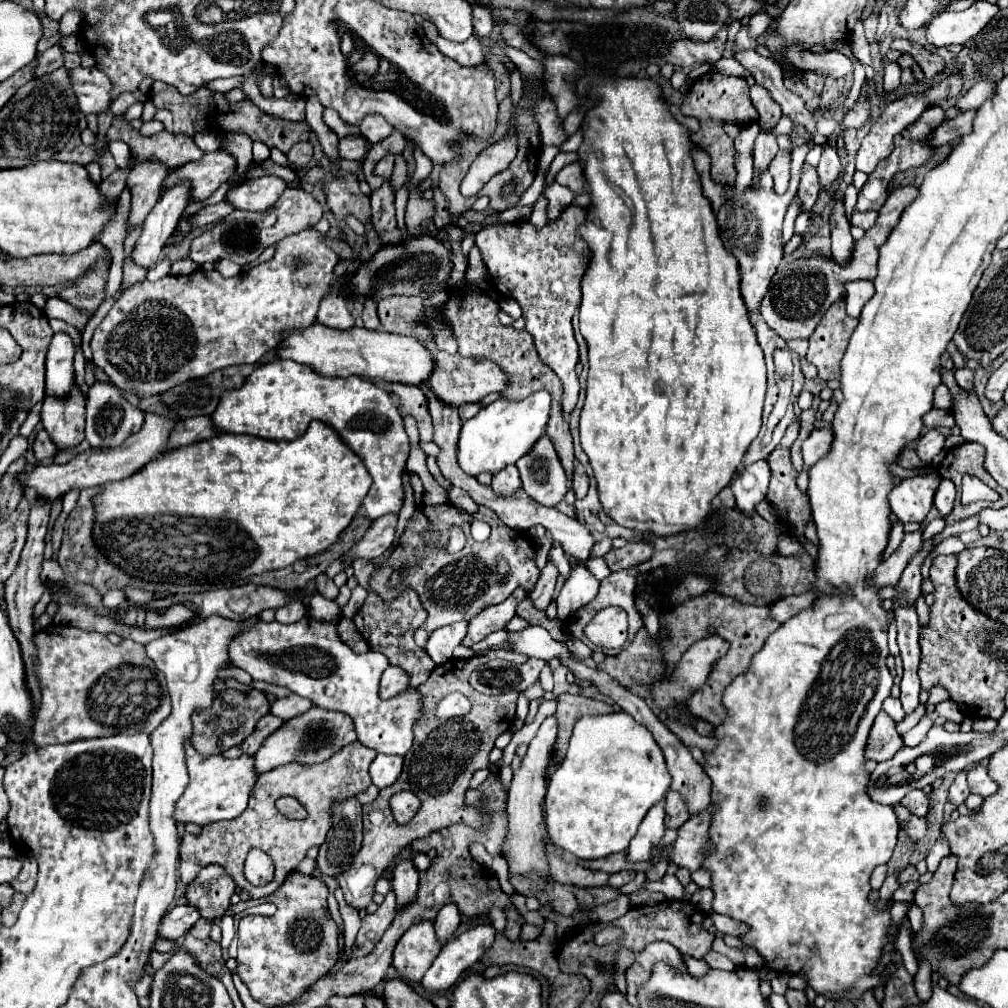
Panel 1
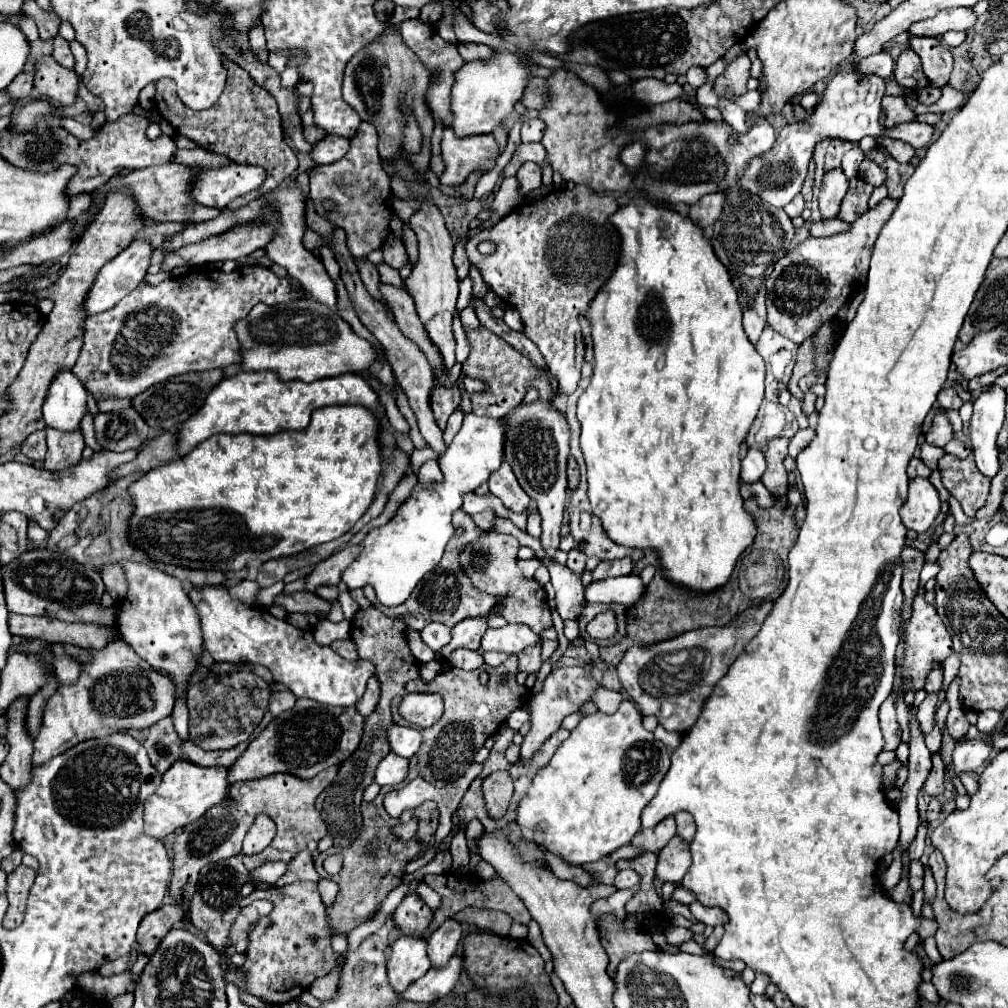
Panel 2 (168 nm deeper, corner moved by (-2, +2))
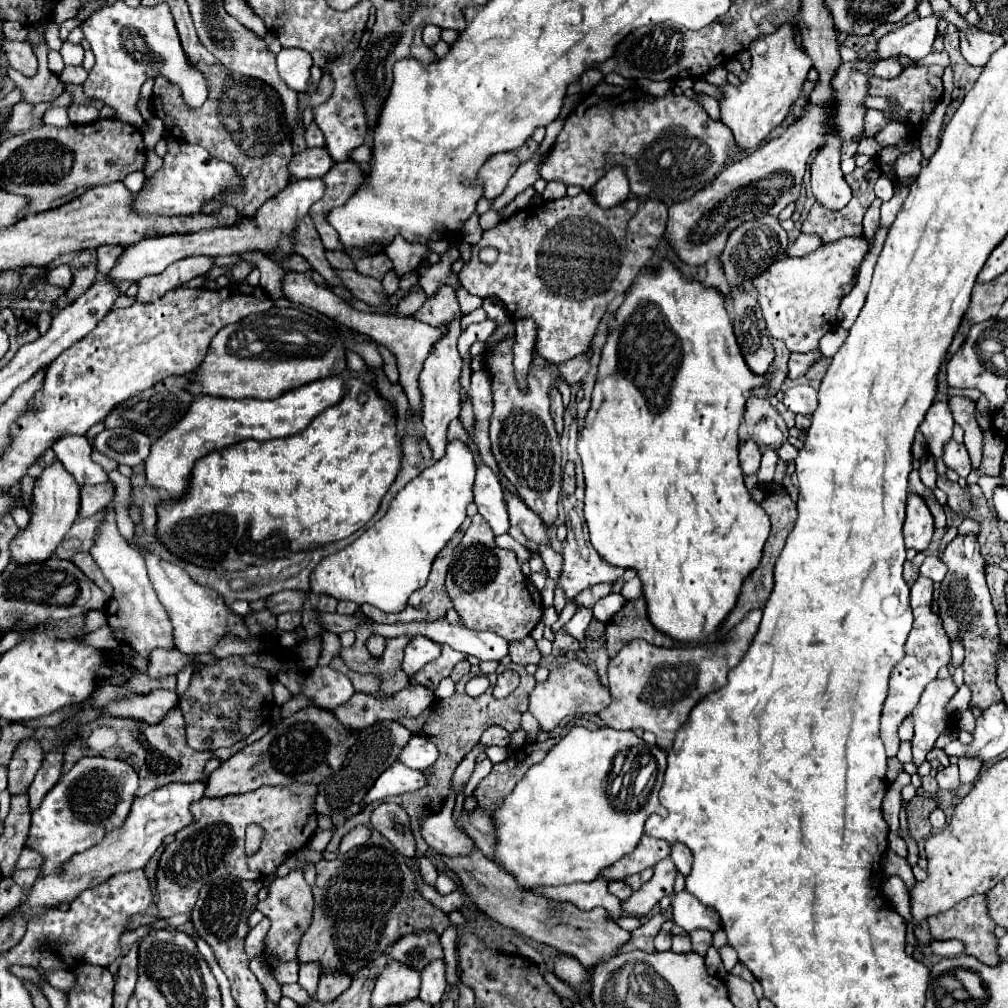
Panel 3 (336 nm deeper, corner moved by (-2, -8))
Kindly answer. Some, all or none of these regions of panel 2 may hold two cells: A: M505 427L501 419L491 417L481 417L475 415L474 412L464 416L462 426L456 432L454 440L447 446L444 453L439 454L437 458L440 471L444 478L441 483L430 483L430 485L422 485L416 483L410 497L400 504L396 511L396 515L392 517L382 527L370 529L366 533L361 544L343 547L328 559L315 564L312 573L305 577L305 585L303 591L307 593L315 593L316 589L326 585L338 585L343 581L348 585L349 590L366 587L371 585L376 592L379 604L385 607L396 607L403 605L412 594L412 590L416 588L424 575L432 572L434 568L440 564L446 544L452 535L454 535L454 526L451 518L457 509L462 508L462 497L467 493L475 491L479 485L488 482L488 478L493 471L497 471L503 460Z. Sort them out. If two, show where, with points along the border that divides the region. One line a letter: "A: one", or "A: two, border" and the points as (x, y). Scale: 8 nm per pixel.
A: two, border (361, 544), (360, 551), (341, 571), (341, 580)

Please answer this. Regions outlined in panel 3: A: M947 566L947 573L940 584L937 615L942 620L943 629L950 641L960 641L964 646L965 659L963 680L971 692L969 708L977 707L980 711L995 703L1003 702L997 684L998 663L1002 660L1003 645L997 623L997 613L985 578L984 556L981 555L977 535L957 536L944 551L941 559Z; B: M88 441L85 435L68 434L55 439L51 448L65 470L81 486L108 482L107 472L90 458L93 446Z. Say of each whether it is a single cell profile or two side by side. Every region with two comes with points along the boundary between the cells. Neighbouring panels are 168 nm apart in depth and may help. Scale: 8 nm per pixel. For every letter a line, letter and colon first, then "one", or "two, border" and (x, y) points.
A: one
B: one

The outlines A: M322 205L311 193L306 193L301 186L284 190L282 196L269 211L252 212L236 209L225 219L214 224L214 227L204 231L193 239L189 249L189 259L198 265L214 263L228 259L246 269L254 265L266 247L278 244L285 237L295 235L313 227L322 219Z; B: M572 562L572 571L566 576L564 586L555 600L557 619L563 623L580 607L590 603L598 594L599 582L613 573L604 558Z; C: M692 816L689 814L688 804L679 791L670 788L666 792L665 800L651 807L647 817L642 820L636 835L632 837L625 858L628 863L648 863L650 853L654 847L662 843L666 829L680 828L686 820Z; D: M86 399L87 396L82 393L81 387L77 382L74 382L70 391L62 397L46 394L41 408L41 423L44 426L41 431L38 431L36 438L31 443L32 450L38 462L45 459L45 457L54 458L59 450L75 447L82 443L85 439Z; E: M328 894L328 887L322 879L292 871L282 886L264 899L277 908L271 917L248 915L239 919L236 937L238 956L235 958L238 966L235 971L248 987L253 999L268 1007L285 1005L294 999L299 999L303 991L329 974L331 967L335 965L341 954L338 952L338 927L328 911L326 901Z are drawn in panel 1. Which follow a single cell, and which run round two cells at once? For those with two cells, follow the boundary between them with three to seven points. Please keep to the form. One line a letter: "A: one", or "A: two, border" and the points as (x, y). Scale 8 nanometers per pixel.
A: one
B: two, border (580, 562), (589, 571), (599, 581)
C: two, border (664, 801), (664, 824), (667, 827)
D: two, border (43, 428), (50, 439), (58, 450)
E: one

